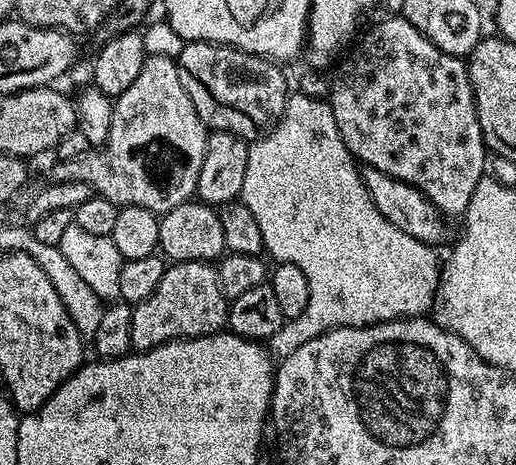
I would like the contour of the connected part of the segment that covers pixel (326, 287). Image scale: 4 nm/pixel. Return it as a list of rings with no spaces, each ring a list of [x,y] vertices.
[[[288,94],[285,113],[280,117],[278,125],[275,126],[268,135],[264,135],[262,139],[254,140],[254,142],[248,146],[247,152],[249,153],[249,165],[245,165],[245,185],[243,186],[241,202],[248,207],[250,213],[253,213],[253,218],[257,221],[258,228],[261,229],[263,250],[268,256],[270,254],[272,255],[272,260],[274,260],[275,263],[297,265],[297,269],[301,269],[301,273],[305,273],[305,281],[309,281],[309,305],[305,305],[305,313],[301,313],[301,317],[293,317],[292,319],[284,321],[281,325],[281,329],[277,329],[277,333],[273,333],[273,337],[269,341],[269,350],[272,356],[278,357],[280,360],[289,357],[289,353],[293,353],[296,349],[301,349],[301,345],[305,345],[305,341],[313,341],[313,337],[321,337],[325,333],[329,333],[338,327],[368,327],[374,323],[388,323],[394,319],[417,319],[426,316],[428,312],[434,308],[435,294],[437,293],[437,285],[439,284],[439,272],[441,270],[441,259],[438,259],[438,257],[435,256],[436,248],[430,243],[417,241],[417,237],[409,237],[409,233],[401,233],[401,229],[397,229],[397,225],[393,225],[393,221],[385,221],[385,217],[381,217],[381,213],[377,213],[377,205],[373,205],[373,197],[369,197],[369,189],[365,189],[365,185],[363,184],[360,164],[357,162],[355,156],[349,153],[345,141],[341,141],[341,133],[337,129],[337,121],[333,117],[333,109],[326,98],[318,99],[315,95]]]

